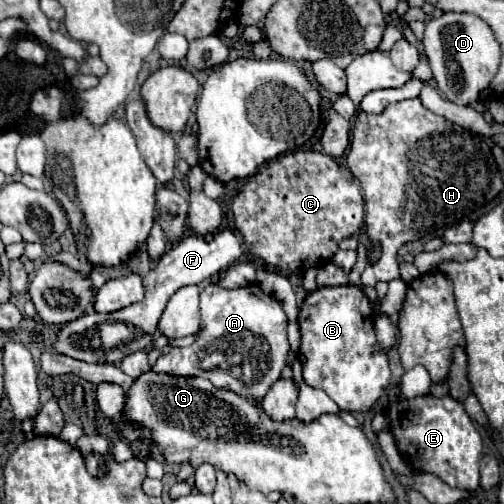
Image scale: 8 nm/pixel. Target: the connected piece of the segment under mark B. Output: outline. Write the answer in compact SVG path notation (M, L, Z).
M340 285L340 287L322 287L322 289L308 293L300 307L298 325L300 325L300 335L302 335L300 355L304 357L302 377L306 385L324 391L342 411L368 413L388 389L392 375L390 375L388 355L380 349L376 341L374 311L364 291L356 285Z

